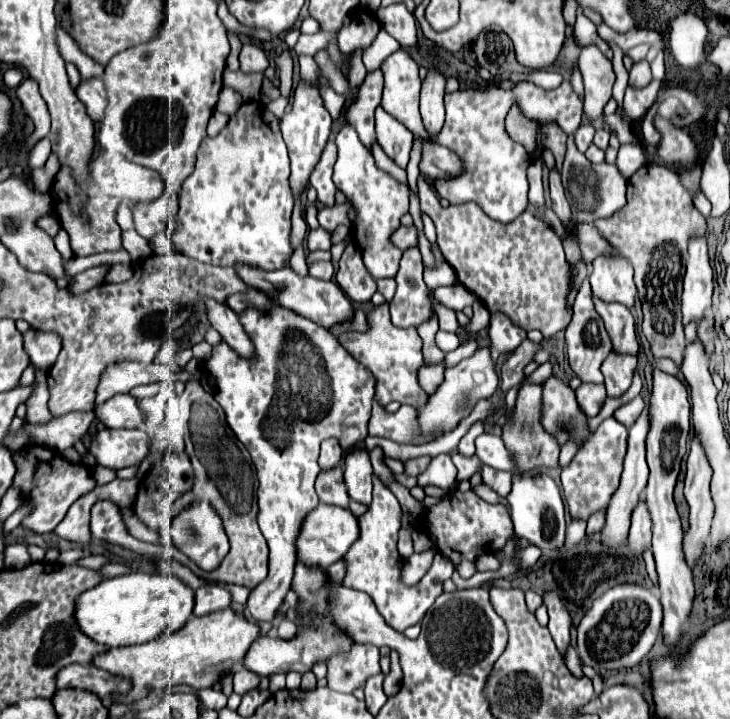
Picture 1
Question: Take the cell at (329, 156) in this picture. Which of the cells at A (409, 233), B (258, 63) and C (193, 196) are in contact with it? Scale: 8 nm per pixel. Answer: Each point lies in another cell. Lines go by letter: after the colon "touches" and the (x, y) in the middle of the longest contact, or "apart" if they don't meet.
A: apart
B: apart
C: apart

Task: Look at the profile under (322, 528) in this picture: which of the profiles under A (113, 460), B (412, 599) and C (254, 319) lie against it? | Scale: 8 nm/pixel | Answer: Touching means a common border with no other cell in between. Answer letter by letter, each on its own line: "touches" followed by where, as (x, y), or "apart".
A: apart
B: touches (357, 539)
C: touches (300, 531)

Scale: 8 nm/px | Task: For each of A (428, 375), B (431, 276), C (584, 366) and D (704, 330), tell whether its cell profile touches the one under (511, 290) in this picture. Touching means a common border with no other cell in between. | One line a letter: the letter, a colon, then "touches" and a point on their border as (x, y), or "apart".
A: apart
B: touches (452, 267)
C: touches (570, 318)
D: apart

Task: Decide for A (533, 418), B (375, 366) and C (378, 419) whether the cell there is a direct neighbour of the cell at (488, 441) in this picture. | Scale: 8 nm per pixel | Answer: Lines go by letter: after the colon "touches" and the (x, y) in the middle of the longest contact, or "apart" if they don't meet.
A: touches (511, 452)
B: apart
C: apart

